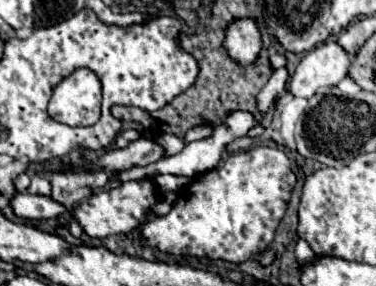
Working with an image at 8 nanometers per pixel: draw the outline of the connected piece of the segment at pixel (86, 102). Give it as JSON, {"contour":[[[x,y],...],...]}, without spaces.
{"contour":[[[77,69],[67,81],[55,87],[49,101],[49,113],[55,121],[67,125],[93,125],[99,119],[101,85],[89,69]]]}

